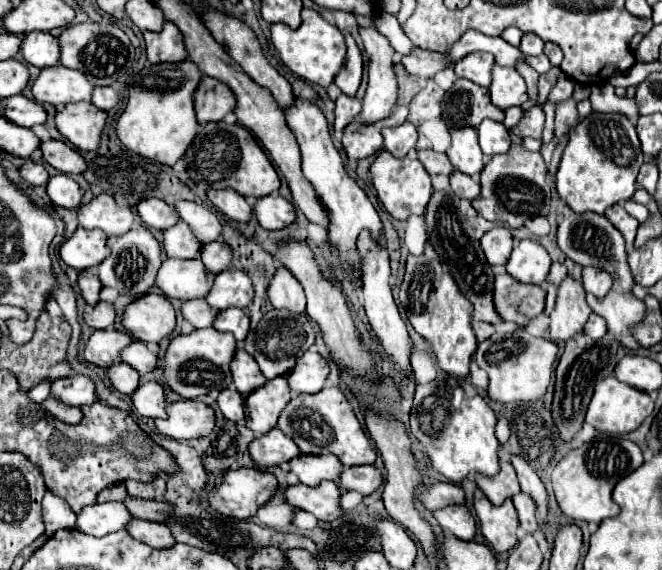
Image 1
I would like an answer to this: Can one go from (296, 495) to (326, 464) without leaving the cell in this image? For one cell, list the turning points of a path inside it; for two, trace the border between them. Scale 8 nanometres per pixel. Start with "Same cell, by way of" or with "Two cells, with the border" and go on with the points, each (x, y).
Two cells, with the border (300, 483), (305, 484), (309, 487), (319, 486), (323, 481), (334, 481), (335, 483), (337, 483)

